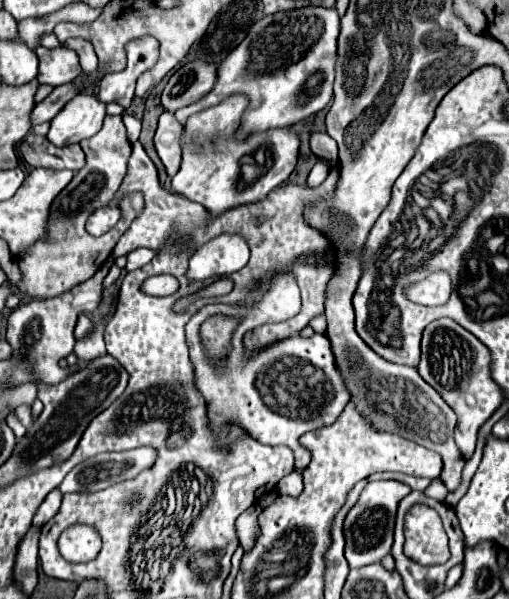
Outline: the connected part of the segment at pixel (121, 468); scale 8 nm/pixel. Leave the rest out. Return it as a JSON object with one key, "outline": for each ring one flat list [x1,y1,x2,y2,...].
{"outline":[[138,448,126,452,102,452,94,456,94,470,92,460,88,458,82,464,74,466,58,488,62,494,96,492,112,486,114,482,138,476,144,468,148,468,154,462,154,458,156,454,150,448]]}

